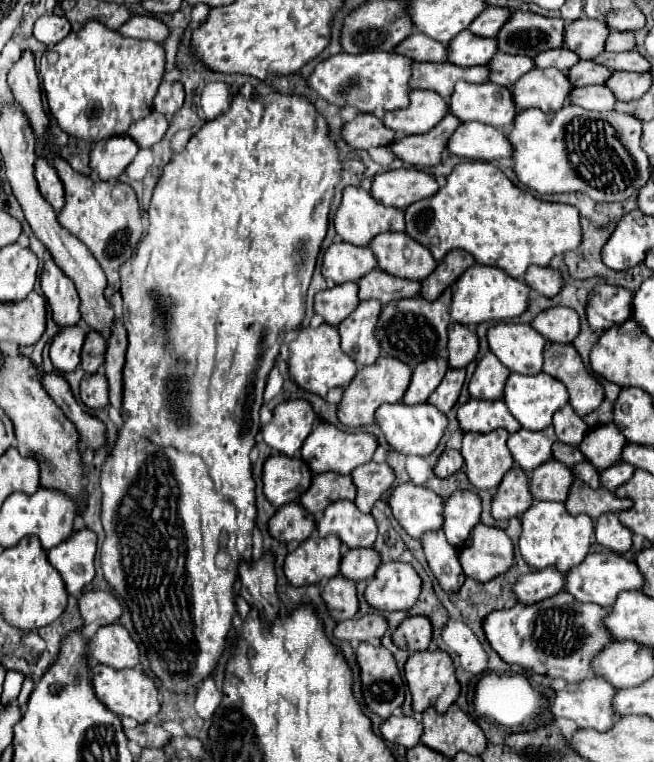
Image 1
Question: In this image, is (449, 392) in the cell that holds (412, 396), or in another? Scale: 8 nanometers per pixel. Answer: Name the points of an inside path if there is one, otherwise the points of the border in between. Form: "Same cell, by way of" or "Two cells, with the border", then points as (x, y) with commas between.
Two cells, with the border (427, 402), (427, 399), (433, 394), (433, 391), (437, 390), (439, 383), (444, 379), (450, 368)

